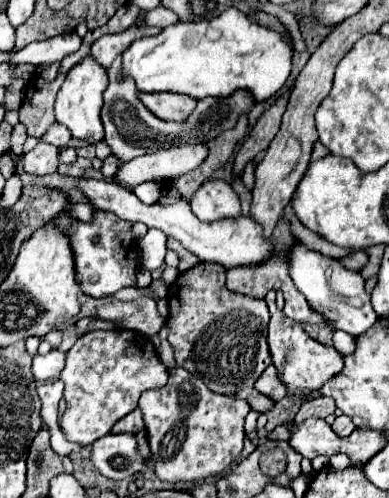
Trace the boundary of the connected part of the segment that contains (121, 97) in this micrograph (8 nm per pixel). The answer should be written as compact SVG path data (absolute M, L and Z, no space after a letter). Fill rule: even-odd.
M121 57L115 59L115 63L111 63L111 67L107 69L109 75L109 85L103 93L103 125L105 125L105 143L111 147L113 155L119 161L131 161L135 157L147 155L151 151L159 151L167 145L183 145L183 143L205 143L215 139L219 133L235 127L237 117L241 113L249 113L251 107L255 105L253 97L247 91L235 91L231 97L227 99L213 99L213 97L205 97L201 101L197 101L195 111L187 117L187 121L183 123L175 123L175 121L163 121L159 117L155 117L137 97L137 87L135 83L131 83L131 79L119 79L119 63Z

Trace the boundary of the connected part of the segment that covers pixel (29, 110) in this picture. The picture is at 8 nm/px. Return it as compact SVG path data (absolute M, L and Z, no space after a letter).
M67 73L58 74L55 81L45 81L43 77L29 81L25 101L19 111L19 121L27 127L27 135L41 139L43 133L55 123L53 103L65 75Z

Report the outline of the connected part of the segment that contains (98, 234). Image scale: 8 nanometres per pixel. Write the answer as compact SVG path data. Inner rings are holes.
M95 211L93 221L73 221L65 215L55 219L55 225L71 239L71 251L75 253L75 273L79 287L91 297L109 297L123 287L135 287L137 273L137 243L133 237L133 223L119 219L107 211Z

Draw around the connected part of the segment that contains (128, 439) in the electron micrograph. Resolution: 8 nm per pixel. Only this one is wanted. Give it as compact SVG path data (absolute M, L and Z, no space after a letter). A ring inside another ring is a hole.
M109 433L95 441L91 461L99 473L109 479L131 479L133 475L143 473L147 467L131 433Z

